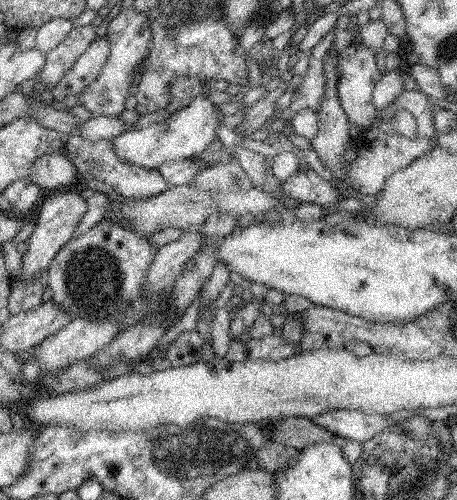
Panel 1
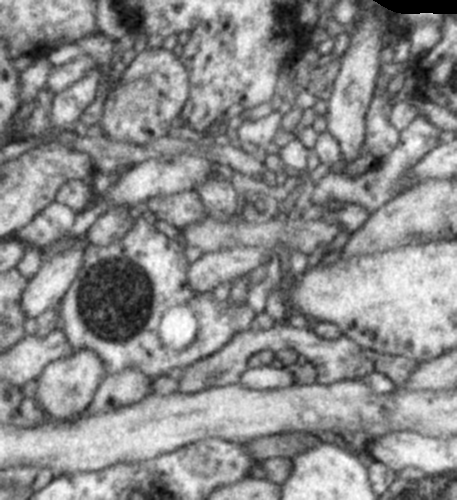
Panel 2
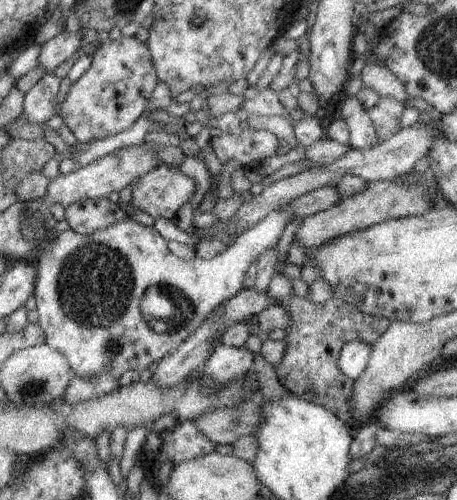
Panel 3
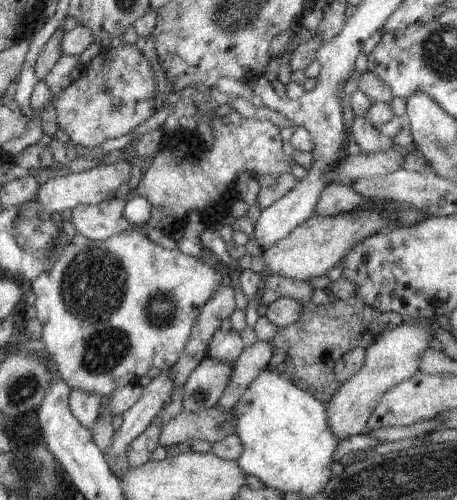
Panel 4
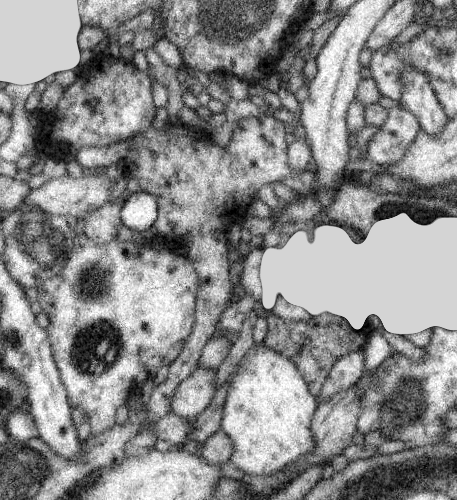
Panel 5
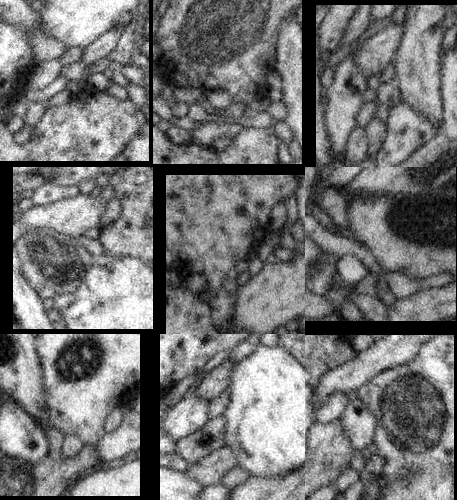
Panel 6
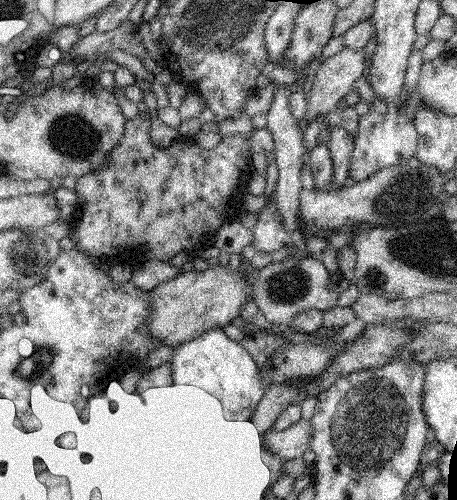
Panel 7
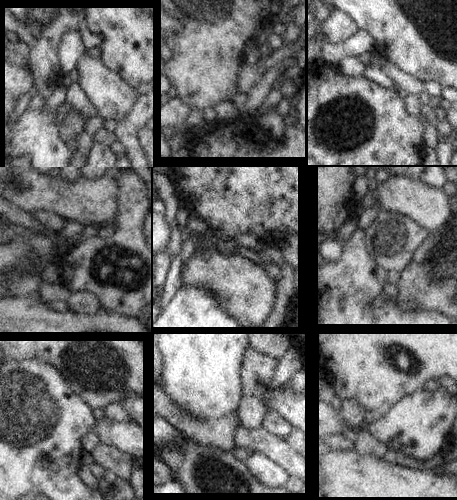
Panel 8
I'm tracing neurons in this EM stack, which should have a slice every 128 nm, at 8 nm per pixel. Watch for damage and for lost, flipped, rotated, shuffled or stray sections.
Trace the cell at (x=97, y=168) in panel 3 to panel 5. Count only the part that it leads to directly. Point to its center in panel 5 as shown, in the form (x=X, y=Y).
(x=64, y=196)

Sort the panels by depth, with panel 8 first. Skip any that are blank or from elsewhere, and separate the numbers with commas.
8, 7, 6, 5, 4, 3, 2, 1

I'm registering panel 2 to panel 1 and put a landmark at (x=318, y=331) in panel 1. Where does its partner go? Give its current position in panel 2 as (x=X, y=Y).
(x=343, y=361)

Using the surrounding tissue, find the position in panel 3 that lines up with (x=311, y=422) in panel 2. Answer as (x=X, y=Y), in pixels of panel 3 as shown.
(x=297, y=395)

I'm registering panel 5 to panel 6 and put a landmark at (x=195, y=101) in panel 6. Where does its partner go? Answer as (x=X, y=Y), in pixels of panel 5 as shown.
(x=204, y=82)

